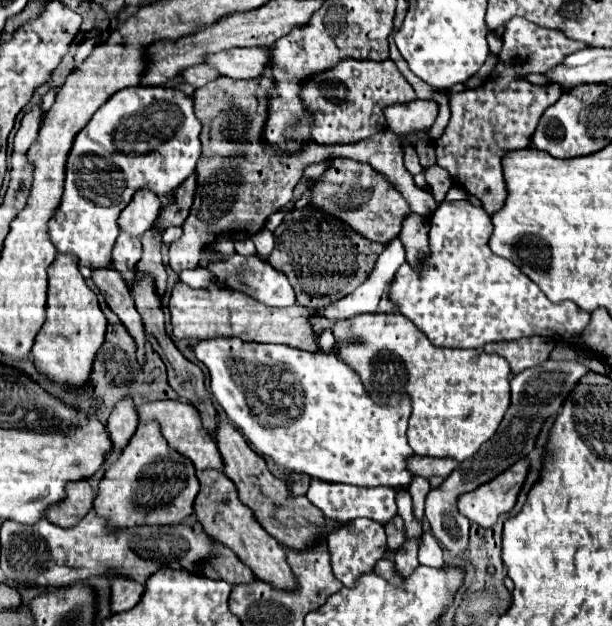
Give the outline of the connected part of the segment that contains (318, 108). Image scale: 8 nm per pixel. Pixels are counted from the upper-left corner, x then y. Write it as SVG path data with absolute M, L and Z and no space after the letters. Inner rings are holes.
M343 58L339 66L333 70L325 70L317 76L317 82L311 78L311 82L303 82L303 90L299 90L299 96L303 98L303 106L307 106L307 112L313 116L311 124L311 136L319 144L347 144L347 142L359 142L369 136L373 136L379 130L385 130L385 116L383 108L397 102L409 102L415 96L415 90L411 84L403 78L403 74L397 70L393 60L387 62L359 62L355 58Z

